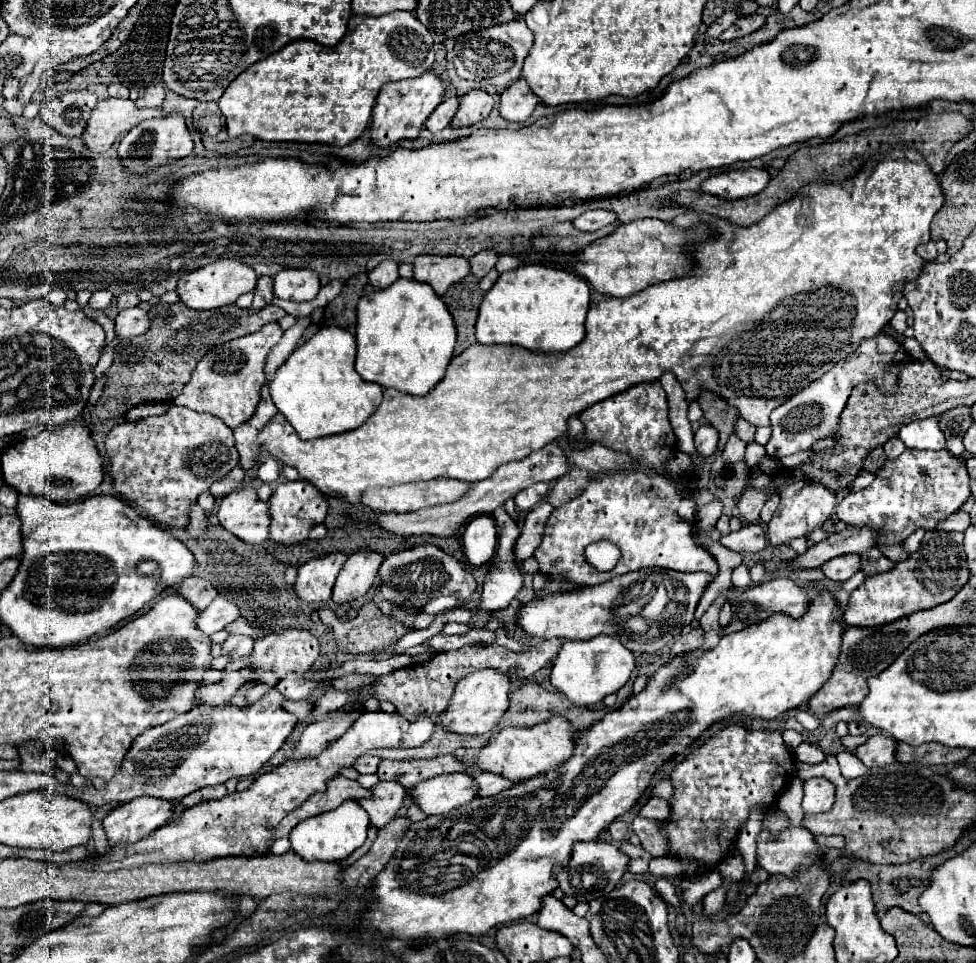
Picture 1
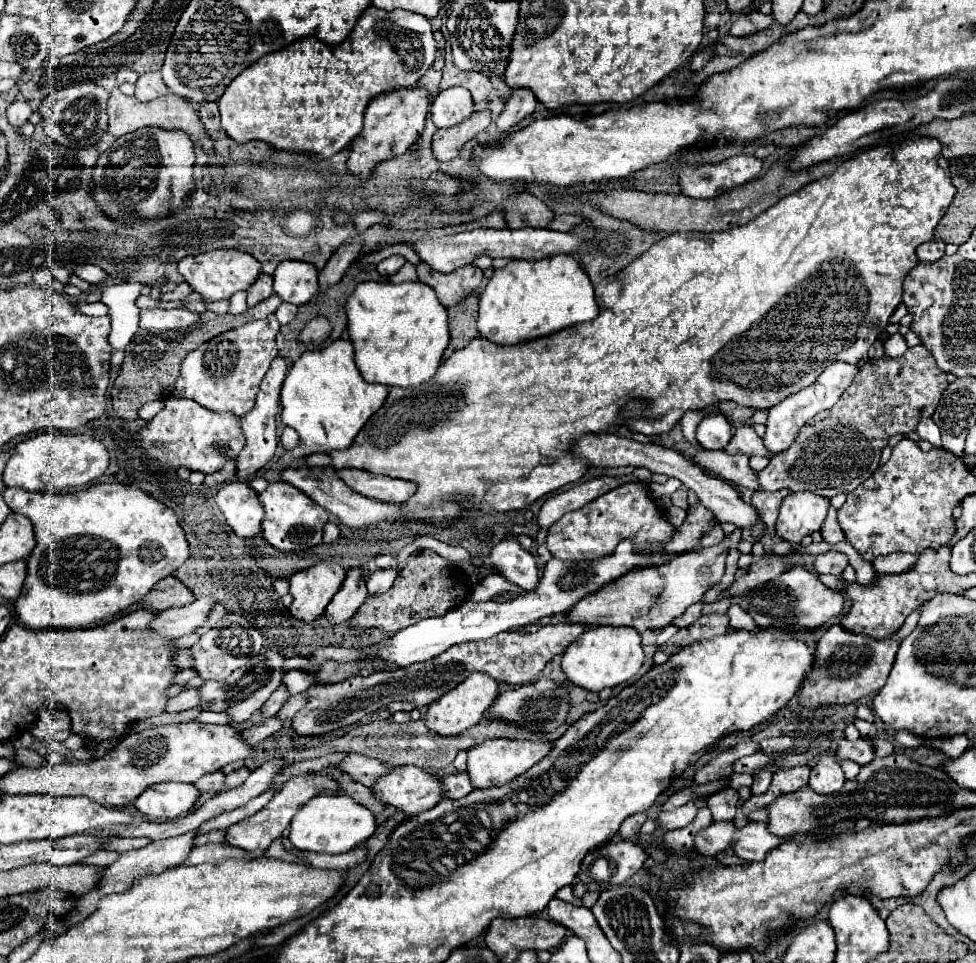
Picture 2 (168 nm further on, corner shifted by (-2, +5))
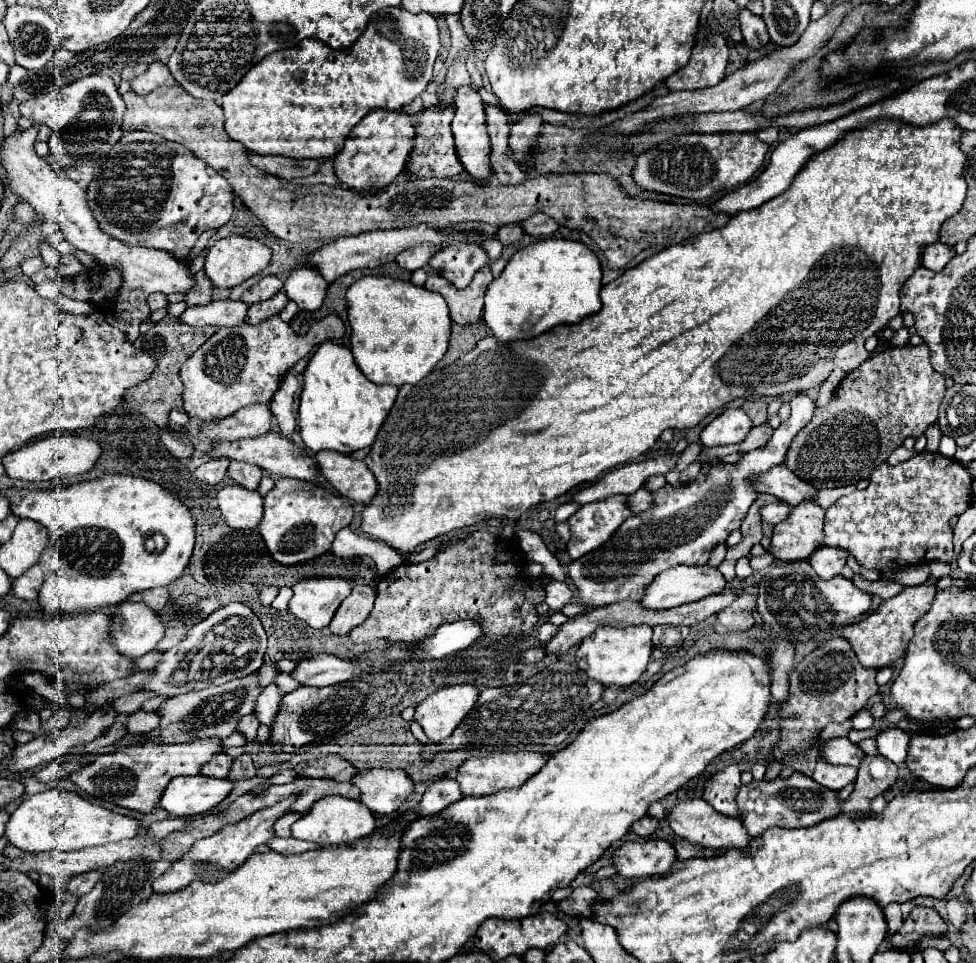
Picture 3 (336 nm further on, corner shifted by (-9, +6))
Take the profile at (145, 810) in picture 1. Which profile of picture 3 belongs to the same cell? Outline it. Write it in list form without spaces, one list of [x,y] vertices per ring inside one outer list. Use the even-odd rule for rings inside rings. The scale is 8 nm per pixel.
[[[202,774],[178,776],[170,780],[158,804],[176,818],[198,816],[222,802],[230,794],[232,786],[230,780],[214,780]]]

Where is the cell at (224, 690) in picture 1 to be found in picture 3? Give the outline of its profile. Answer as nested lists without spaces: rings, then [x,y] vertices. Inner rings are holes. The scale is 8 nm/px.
[[[138,710],[134,712],[130,718],[128,718],[128,732],[150,732],[154,728],[158,728],[162,716],[158,710],[152,710],[152,712],[146,712],[146,710]]]

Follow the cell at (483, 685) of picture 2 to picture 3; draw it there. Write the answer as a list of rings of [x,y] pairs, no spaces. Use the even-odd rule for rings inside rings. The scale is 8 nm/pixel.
[[[474,684],[446,686],[416,706],[414,720],[424,728],[430,742],[442,742],[476,706],[480,690]]]

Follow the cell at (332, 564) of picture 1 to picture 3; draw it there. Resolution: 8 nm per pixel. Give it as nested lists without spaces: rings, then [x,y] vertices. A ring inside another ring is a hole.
[[[302,578],[296,586],[292,586],[294,596],[288,608],[296,618],[304,620],[308,626],[324,628],[330,624],[342,600],[352,592],[352,586],[354,586],[354,580],[348,580],[348,578]]]

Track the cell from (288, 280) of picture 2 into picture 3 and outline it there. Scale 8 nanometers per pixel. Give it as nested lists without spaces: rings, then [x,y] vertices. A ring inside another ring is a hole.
[[[314,266],[294,268],[284,282],[284,292],[298,304],[300,310],[318,310],[324,302],[326,290],[328,282]]]

